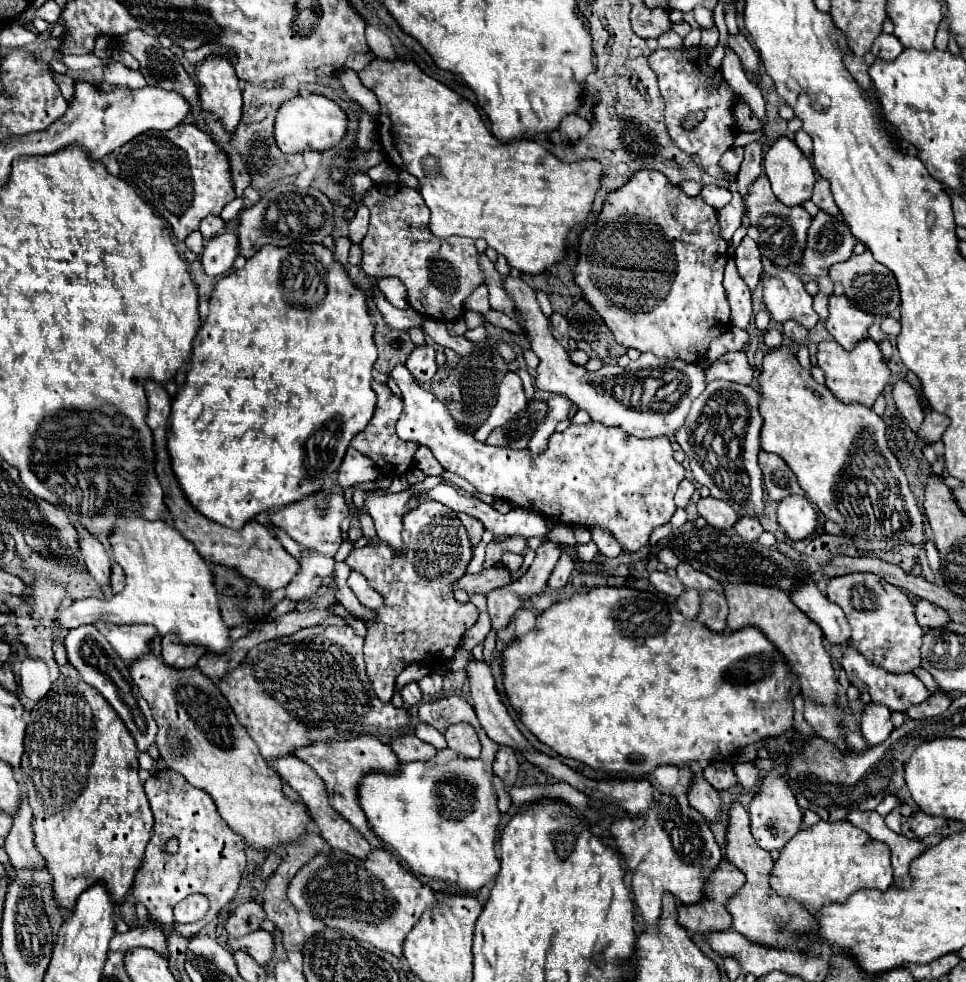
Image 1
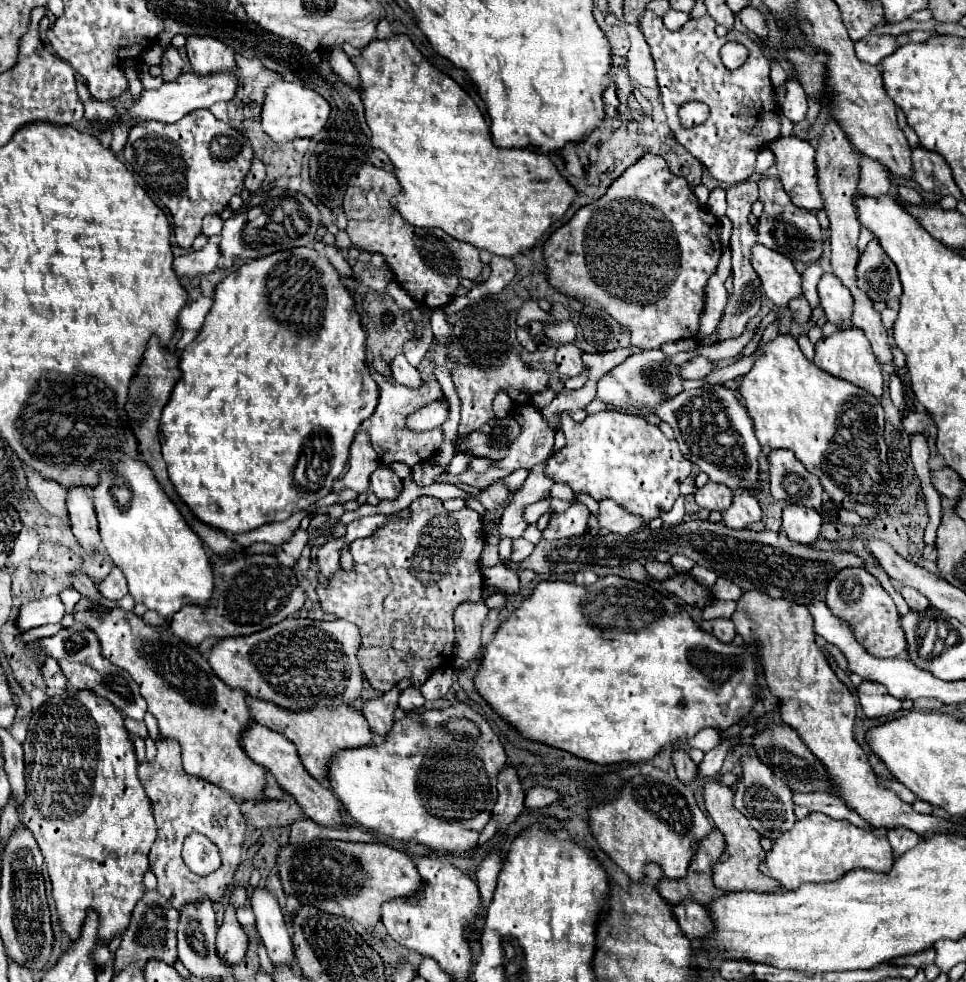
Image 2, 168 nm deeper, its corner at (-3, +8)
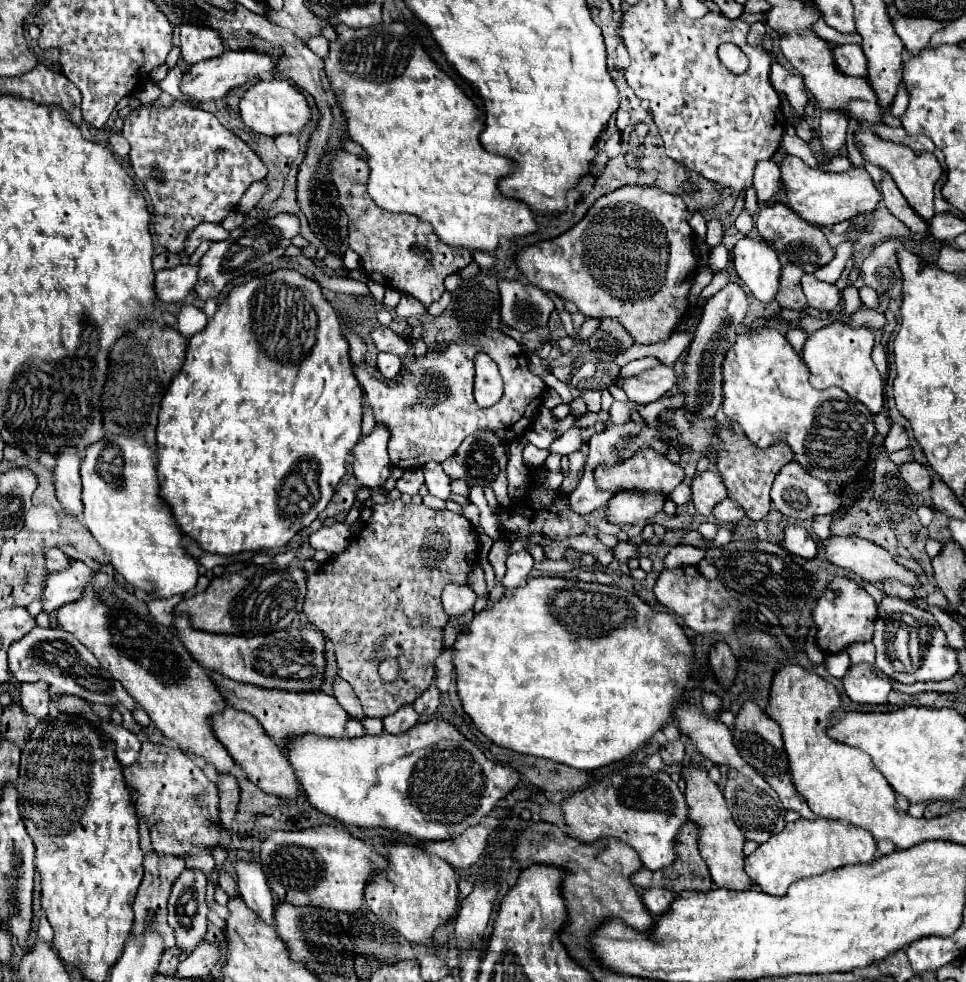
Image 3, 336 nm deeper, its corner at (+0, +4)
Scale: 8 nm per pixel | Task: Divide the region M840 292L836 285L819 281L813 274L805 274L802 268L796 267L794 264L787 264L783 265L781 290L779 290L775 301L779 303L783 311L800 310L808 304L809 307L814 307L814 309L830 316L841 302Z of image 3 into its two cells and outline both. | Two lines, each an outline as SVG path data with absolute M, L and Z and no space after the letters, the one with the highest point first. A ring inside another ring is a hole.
M794 264L783 265L781 290L779 290L775 300L783 311L800 310L807 305L801 286L801 279L804 275L803 269Z
M805 274L801 279L802 290L809 307L814 307L830 316L841 302L838 287L829 282L819 281L813 274Z

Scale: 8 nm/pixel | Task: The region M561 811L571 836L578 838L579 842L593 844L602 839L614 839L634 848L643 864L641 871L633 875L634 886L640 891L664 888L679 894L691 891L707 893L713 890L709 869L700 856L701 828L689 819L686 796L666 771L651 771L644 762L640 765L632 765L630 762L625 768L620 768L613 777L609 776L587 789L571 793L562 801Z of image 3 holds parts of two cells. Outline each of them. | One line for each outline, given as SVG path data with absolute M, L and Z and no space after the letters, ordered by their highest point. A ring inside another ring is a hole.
M630 762L625 768L620 768L613 777L609 776L587 789L571 793L562 801L561 811L571 836L578 838L579 842L593 844L602 839L623 841L634 848L643 867L650 871L665 870L665 867L676 861L678 834L681 834L681 829L690 822L686 796L677 783L666 771L651 771L644 762L640 765L632 765Z
M694 821L686 823L685 827L681 829L681 834L678 834L677 839L677 858L674 863L665 867L665 870L650 871L646 867L643 867L641 871L637 871L637 874L633 875L634 886L639 890L649 890L652 888L664 888L670 889L676 892L676 894L682 892L702 892L712 891L714 886L712 878L709 872L706 862L702 860L699 850L699 839L701 834L701 828Z

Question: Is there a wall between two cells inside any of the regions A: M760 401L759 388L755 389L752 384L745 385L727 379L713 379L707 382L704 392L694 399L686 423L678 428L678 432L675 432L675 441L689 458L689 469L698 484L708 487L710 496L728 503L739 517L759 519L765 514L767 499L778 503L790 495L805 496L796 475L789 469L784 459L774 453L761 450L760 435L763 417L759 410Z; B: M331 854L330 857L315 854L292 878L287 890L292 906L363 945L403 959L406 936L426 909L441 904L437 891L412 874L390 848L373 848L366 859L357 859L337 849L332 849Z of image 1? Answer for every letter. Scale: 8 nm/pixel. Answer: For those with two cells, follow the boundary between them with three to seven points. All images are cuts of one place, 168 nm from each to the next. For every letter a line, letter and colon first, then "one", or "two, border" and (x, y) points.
A: two, border (760, 449), (757, 461), (762, 474), (762, 485), (766, 499)
B: one

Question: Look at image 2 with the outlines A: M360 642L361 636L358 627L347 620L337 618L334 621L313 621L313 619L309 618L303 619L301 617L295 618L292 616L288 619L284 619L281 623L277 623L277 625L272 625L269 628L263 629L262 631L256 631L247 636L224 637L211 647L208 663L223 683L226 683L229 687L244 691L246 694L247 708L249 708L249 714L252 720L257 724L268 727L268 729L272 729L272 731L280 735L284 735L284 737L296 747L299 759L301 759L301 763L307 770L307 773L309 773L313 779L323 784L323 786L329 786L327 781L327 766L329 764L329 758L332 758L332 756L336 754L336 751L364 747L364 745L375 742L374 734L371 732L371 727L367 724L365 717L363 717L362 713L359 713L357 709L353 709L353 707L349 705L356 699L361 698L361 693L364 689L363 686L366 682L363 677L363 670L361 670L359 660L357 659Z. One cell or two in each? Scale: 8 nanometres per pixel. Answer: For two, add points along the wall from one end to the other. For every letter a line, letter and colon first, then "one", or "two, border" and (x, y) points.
A: two, border (246, 694), (266, 698), (291, 710), (307, 710), (315, 705), (348, 704)

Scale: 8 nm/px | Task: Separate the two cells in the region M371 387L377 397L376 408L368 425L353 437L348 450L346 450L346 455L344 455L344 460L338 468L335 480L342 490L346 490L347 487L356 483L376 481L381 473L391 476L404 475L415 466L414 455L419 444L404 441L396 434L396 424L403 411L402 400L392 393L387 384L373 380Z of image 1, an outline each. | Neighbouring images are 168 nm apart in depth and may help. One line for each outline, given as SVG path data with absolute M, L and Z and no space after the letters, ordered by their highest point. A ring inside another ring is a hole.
M374 381L371 384L374 394L377 397L376 408L374 415L363 431L357 433L350 446L355 450L360 451L366 458L372 459L378 470L386 475L404 475L407 471L415 466L414 455L419 446L416 442L404 441L396 434L396 424L400 419L402 413L403 402L392 393L387 384Z
M348 446L344 460L340 464L340 468L338 468L335 480L342 487L342 490L346 490L347 487L356 483L376 481L380 474L378 466L375 466L372 459L366 458L365 455L355 450L354 447Z

